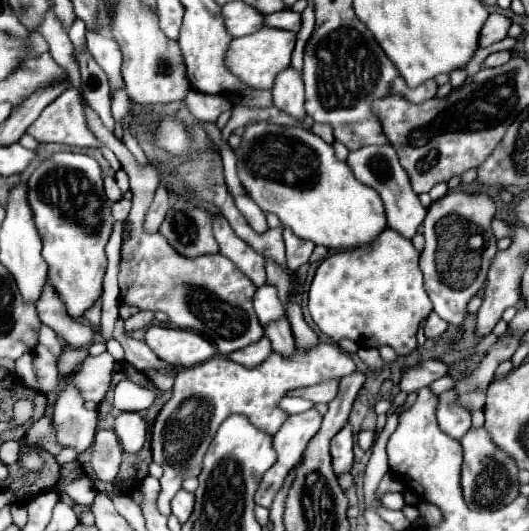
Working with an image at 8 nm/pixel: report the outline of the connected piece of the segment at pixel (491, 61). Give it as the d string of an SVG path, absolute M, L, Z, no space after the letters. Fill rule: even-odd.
M502 50L502 52L494 52L494 54L490 54L490 56L486 58L484 64L486 64L488 68L496 68L496 66L506 64L510 58L512 58L512 52L510 52L510 50Z

